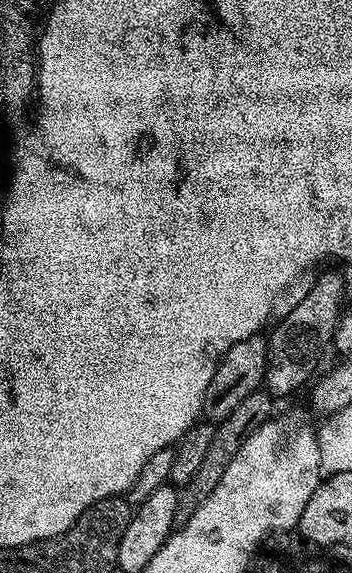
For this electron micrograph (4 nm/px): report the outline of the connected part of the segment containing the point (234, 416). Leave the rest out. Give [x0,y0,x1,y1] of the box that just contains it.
[174,389,276,523]

